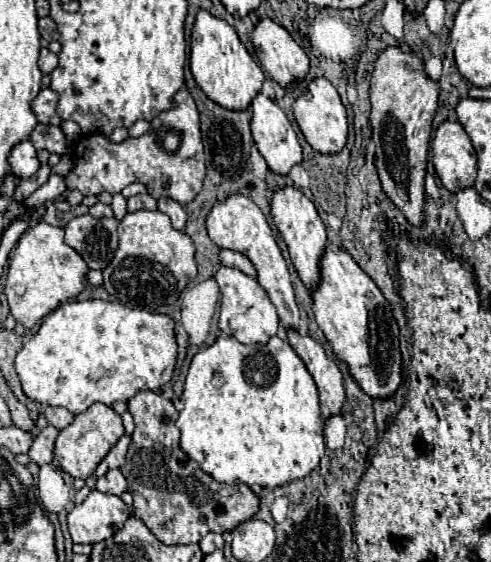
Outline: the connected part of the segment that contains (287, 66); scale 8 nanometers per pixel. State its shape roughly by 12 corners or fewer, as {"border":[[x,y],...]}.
{"border":[[273,19],[251,41],[261,67],[281,87],[303,79],[307,53]]}

